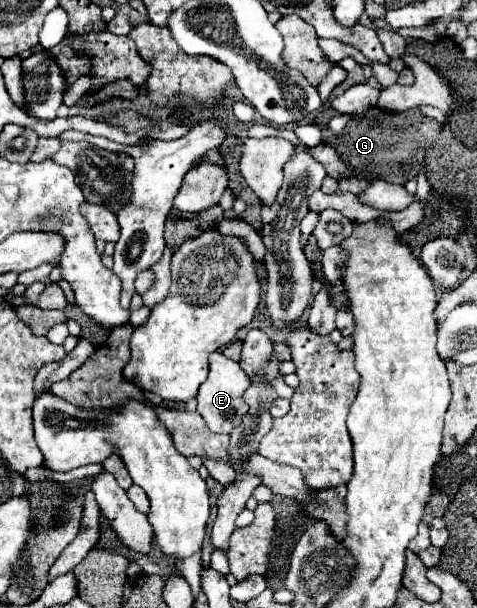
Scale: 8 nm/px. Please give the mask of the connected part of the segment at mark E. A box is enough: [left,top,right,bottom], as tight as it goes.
[197,352,251,434]

